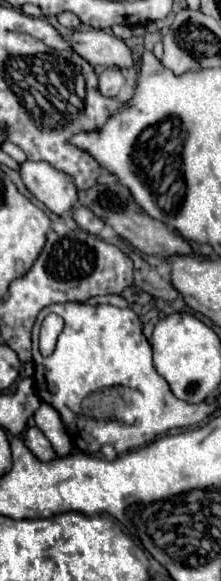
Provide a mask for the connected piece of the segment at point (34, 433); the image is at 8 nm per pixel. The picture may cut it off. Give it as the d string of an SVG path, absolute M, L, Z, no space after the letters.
M39 428L25 430L25 444L41 462L49 462L49 460L57 458L57 454L53 452L53 446L49 444L49 440L45 438L45 434Z

